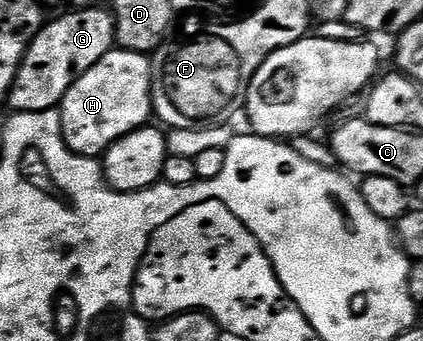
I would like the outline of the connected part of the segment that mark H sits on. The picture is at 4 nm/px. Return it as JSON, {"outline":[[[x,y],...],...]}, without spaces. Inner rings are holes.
{"outline":[[[112,48],[108,54],[101,56],[85,76],[81,76],[65,92],[62,102],[57,109],[63,125],[63,139],[72,152],[84,154],[87,158],[99,158],[118,138],[124,138],[126,134],[132,134],[148,125],[153,118],[151,105],[151,88],[153,85],[153,62],[148,55],[138,54],[132,50]]]}

